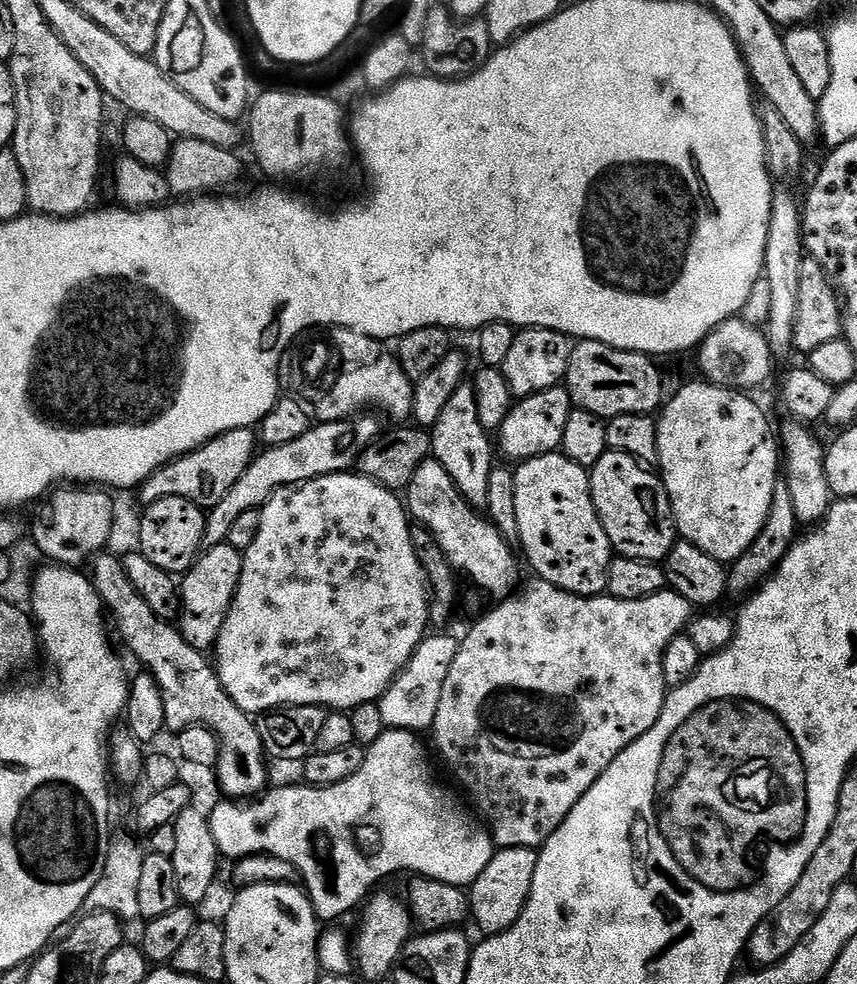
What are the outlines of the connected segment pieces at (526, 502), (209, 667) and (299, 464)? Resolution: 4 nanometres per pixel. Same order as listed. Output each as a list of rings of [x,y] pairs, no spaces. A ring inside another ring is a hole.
[[[549,454],[523,461],[515,469],[515,474],[514,510],[518,518],[518,544],[524,547],[535,575],[547,584],[558,586],[561,592],[575,596],[601,595],[608,587],[608,568],[614,559],[614,549],[592,501],[589,469],[578,466],[569,456]]]
[[[101,554],[91,561],[90,579],[96,587],[96,593],[100,596],[105,609],[110,610],[110,616],[120,623],[120,636],[124,644],[141,660],[143,667],[152,673],[162,690],[162,702],[166,702],[166,728],[169,733],[179,734],[183,728],[191,728],[193,724],[203,724],[204,727],[212,729],[220,740],[220,757],[214,769],[214,775],[220,779],[220,788],[228,798],[256,798],[269,787],[268,768],[264,765],[266,753],[262,746],[262,738],[256,729],[256,720],[249,713],[244,712],[232,701],[230,694],[220,681],[220,675],[216,673],[215,667],[210,663],[209,657],[199,652],[186,638],[182,638],[179,627],[167,620],[159,620],[146,606],[146,598],[134,590],[130,578],[126,576],[123,559],[119,555],[108,556]]]
[[[360,414],[333,424],[317,423],[309,427],[308,432],[302,434],[302,438],[286,442],[286,446],[265,447],[253,460],[246,474],[242,474],[242,478],[238,478],[238,482],[230,486],[230,494],[226,494],[226,498],[222,498],[218,506],[207,509],[204,517],[204,548],[228,543],[228,535],[236,519],[246,514],[246,510],[263,508],[279,489],[304,484],[326,474],[353,471],[360,463],[360,455],[381,435],[382,427],[380,428],[375,418],[377,419],[372,414]]]

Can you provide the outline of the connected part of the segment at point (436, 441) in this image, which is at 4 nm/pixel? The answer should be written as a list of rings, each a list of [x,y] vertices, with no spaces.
[[[461,382],[450,394],[450,402],[437,416],[437,422],[430,428],[432,456],[454,478],[454,486],[472,503],[477,510],[487,509],[490,494],[490,474],[494,467],[494,440],[489,429],[478,422],[478,402],[474,398],[471,383]]]

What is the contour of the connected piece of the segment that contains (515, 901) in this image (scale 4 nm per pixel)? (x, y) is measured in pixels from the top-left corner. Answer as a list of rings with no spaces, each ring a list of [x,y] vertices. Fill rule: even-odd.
[[[501,848],[493,851],[490,866],[486,866],[486,870],[482,870],[482,874],[478,874],[476,881],[470,885],[470,916],[473,921],[476,919],[476,924],[484,931],[485,937],[497,936],[499,932],[508,932],[510,926],[518,922],[530,898],[530,890],[534,886],[537,855],[537,849],[534,848]]]

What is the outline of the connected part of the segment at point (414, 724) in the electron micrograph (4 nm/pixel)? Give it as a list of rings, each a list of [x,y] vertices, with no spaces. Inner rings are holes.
[[[425,635],[422,643],[414,650],[410,662],[379,699],[385,729],[397,728],[417,734],[427,733],[431,729],[434,718],[438,715],[442,686],[446,686],[446,674],[450,674],[450,666],[454,666],[454,658],[460,649],[457,637],[432,635]]]

